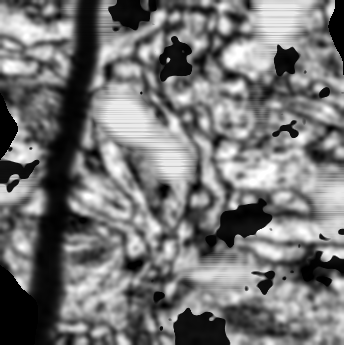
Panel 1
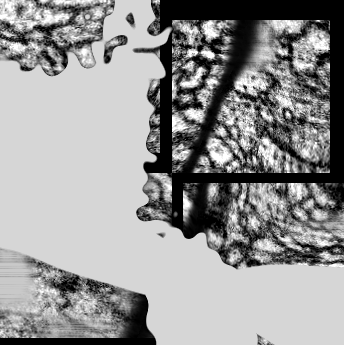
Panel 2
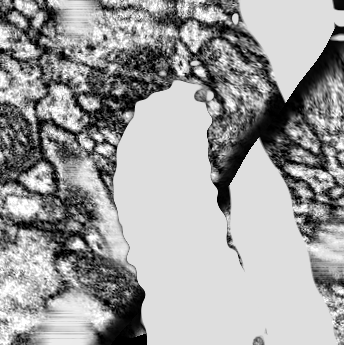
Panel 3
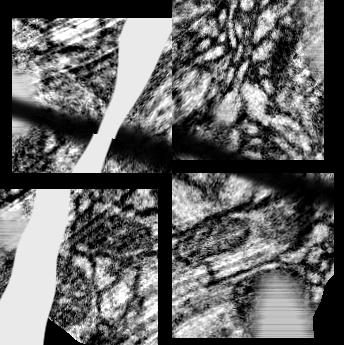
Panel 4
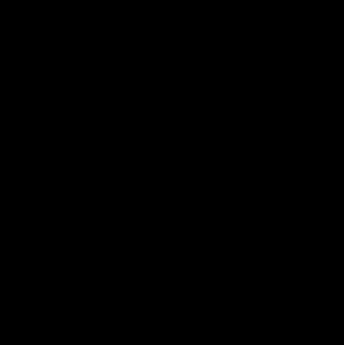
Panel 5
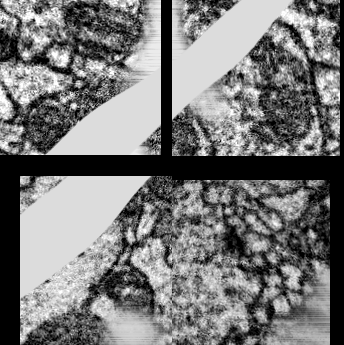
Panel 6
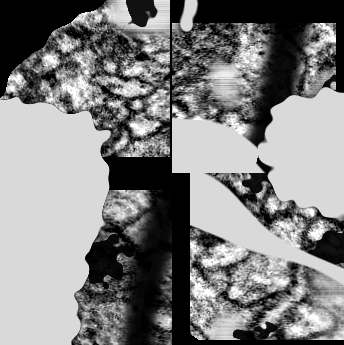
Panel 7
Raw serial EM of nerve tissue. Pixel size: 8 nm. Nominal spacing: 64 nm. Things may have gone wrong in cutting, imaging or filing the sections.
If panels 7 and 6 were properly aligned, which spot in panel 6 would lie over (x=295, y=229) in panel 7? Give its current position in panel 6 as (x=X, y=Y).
(x=49, y=85)

